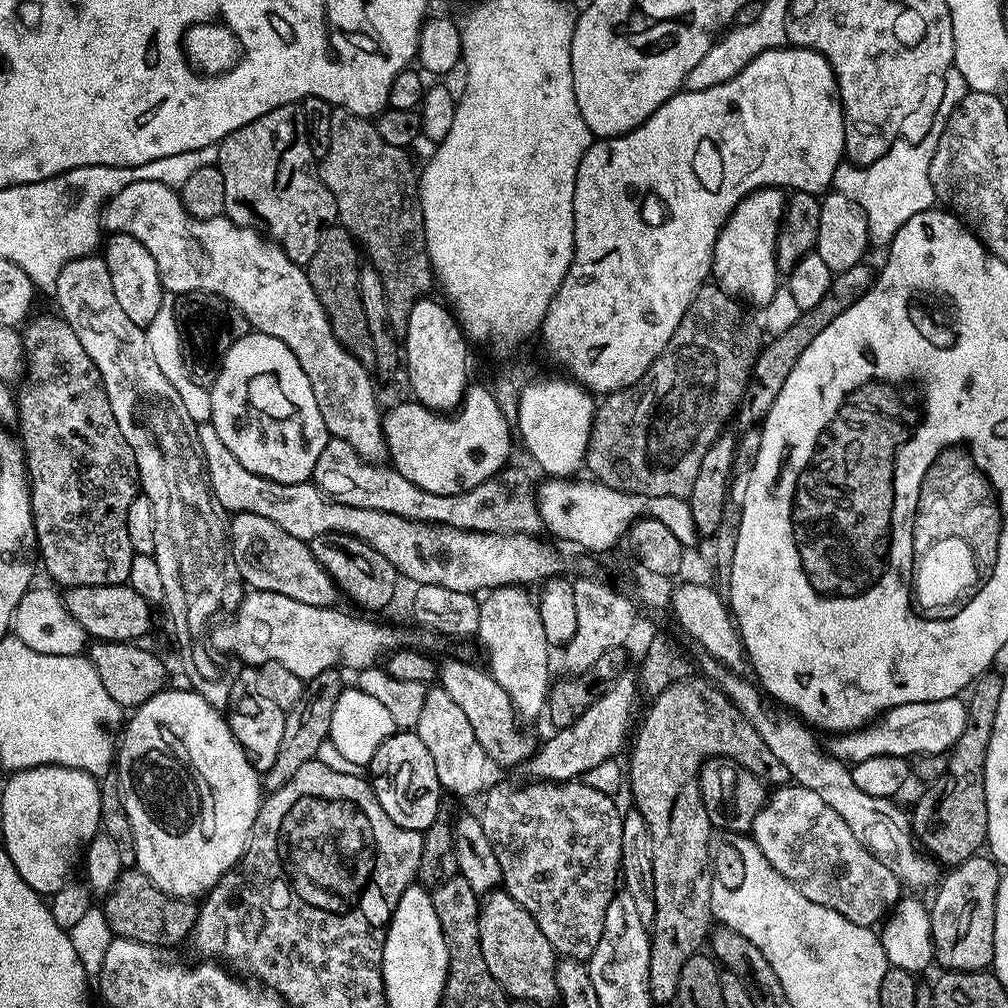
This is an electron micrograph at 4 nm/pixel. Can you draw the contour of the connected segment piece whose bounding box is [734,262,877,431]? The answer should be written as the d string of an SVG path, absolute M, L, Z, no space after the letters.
M868 262L855 264L850 266L850 270L835 273L824 298L816 306L801 311L798 320L794 322L791 328L785 330L784 334L771 337L761 347L755 365L752 367L752 376L748 380L747 388L743 392L743 397L734 414L735 423L738 422L740 426L738 428L741 431L751 430L763 421L764 417L768 415L774 399L782 390L782 386L785 385L790 370L794 368L798 358L801 357L802 350L806 350L810 346L810 342L814 342L818 334L822 330L826 330L826 326L830 322L834 322L834 318L838 318L840 314L846 314L846 310L850 310L850 306L854 306L854 302L858 302L858 298L867 294L875 284L876 278L877 273L874 268L872 272Z

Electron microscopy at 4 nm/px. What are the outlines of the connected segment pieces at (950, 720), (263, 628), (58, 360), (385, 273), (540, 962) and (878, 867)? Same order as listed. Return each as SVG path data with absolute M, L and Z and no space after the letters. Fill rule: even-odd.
M951 696L941 700L930 699L926 702L914 702L913 704L899 704L896 708L889 708L875 722L866 724L862 728L855 728L852 732L836 734L826 744L827 751L836 760L842 760L849 766L855 766L858 762L866 762L866 758L878 758L879 756L890 756L893 758L908 758L913 753L930 754L947 753L958 742L962 730L966 726L967 703L960 696Z
M248 590L237 606L234 618L221 623L211 633L210 640L217 649L233 652L238 659L253 666L282 662L286 670L298 674L305 682L337 666L353 670L371 668L379 661L376 660L379 656L387 657L409 643L406 633L388 624L375 624L338 609L336 606L306 606L306 602L294 602L294 598L286 598L286 594Z
M40 316L29 319L22 332L24 341L24 354L26 357L26 379L23 381L24 389L18 392L18 407L20 418L19 439L22 441L24 458L28 469L30 491L32 494L32 521L36 531L36 546L38 549L38 560L44 563L48 576L53 585L61 589L77 588L78 586L114 586L115 584L126 584L130 574L130 562L134 555L130 534L128 533L128 510L130 502L138 494L138 477L136 474L136 459L126 442L122 438L122 430L118 430L118 422L114 422L114 410L110 410L110 398L104 389L102 378L98 374L98 366L86 354L82 342L78 342L78 334L65 322L63 316Z
M333 107L330 118L330 146L326 154L319 157L318 175L320 180L334 194L336 214L339 223L347 228L352 239L362 249L367 263L378 270L378 278L382 278L382 286L386 286L386 306L390 306L390 322L396 333L403 333L410 310L418 300L425 299L434 284L434 271L426 250L426 234L424 219L420 209L420 193L418 191L418 172L412 169L409 153L398 146L390 146L378 134L375 123L371 119L350 114L350 110Z
M503 890L487 893L480 909L480 945L486 970L494 974L501 988L513 1001L526 1000L534 1006L556 1004L560 999L556 966L558 953L538 930L538 922Z
M795 782L777 787L764 801L762 810L758 810L752 823L750 838L758 850L762 850L766 862L770 862L778 874L795 884L803 896L810 898L810 902L818 902L858 926L872 928L879 925L902 899L899 878L890 874L890 870L886 870L886 866L882 866L882 862L878 862L878 858L874 858L874 854L870 854L870 850L858 842L858 838L854 838L850 826L846 826L846 822L842 822L838 813L830 810L830 806L826 806L826 802L822 802L814 790L806 790Z

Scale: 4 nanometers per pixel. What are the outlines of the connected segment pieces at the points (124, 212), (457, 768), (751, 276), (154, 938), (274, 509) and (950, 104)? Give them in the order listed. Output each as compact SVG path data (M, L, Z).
M149 180L130 182L118 190L118 194L111 196L102 208L102 224L109 233L125 232L138 238L138 242L142 242L142 246L154 254L165 293L205 292L219 296L237 308L255 331L278 338L291 350L292 359L302 366L302 374L310 378L310 390L314 390L314 402L318 402L318 410L322 410L322 422L326 422L329 437L350 442L363 460L380 462L385 459L388 443L384 440L382 407L376 401L376 388L372 385L373 373L369 365L354 358L354 354L340 345L322 302L318 302L318 294L314 294L314 286L310 286L307 271L295 264L279 243L265 238L257 229L238 226L225 215L209 220L194 218L180 201L177 189Z
M428 688L426 702L422 702L422 714L418 714L414 730L418 738L422 738L426 750L430 750L430 758L434 758L434 770L438 770L438 782L445 793L472 796L475 792L485 791L489 783L488 755L482 750L478 738L474 738L474 730L470 727L465 712L450 699L450 694L446 694L444 688Z
M759 188L738 202L730 218L720 227L712 255L711 279L728 296L765 306L774 298L778 285L776 240L786 215L786 192L783 188Z
M139 870L121 871L103 900L102 919L107 922L109 933L113 937L121 936L163 949L162 947L168 948L171 944L180 944L183 940L185 943L191 937L192 927L196 925L198 908L191 899L166 895L152 885L145 872Z
M210 422L201 423L196 433L208 468L208 484L225 513L262 514L262 518L270 518L274 526L282 526L286 534L294 534L294 538L305 542L335 532L353 536L378 550L403 579L405 576L413 580L413 585L433 584L446 586L446 590L480 594L485 590L505 588L508 584L539 585L567 573L564 571L568 568L568 556L562 549L555 548L560 546L551 539L539 540L541 537L531 532L471 532L465 528L451 528L448 524L407 520L382 510L346 506L329 500L311 482L283 484L246 470L246 466L222 446L222 438L218 438Z
M952 67L946 74L946 86L942 98L935 105L936 117L928 128L928 133L917 144L911 144L907 138L901 138L882 154L874 162L863 166L851 162L841 162L838 170L834 170L832 188L837 192L846 194L846 198L854 198L858 206L868 219L868 239L873 245L891 245L898 230L914 218L914 214L927 212L937 203L934 194L934 186L930 182L930 162L934 158L934 150L938 146L938 138L950 118L950 114L956 109L956 105L962 102L962 98L969 92L966 78L958 74L956 67Z

